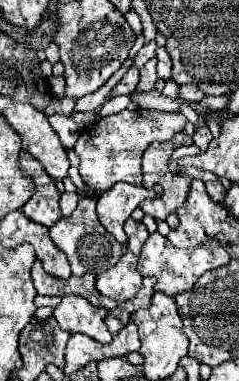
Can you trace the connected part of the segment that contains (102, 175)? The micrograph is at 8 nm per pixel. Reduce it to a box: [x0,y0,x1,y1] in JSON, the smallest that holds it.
[74,110,184,194]

